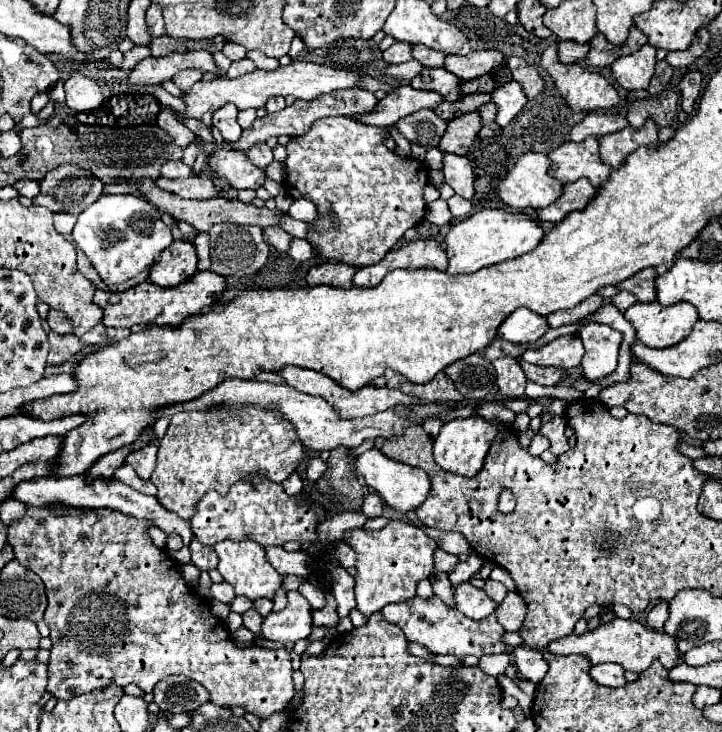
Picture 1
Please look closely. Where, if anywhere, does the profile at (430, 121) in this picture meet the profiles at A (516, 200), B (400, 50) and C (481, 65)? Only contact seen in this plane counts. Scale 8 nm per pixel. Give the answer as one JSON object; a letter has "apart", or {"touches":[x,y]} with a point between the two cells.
{"A":"apart","B":"apart","C":"apart"}

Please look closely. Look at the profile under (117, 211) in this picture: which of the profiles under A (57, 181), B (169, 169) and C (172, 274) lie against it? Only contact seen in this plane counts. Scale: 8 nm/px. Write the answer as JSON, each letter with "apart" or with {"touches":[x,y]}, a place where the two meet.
{"A":{"touches":[91,204]},"B":"apart","C":{"touches":[161,252]}}

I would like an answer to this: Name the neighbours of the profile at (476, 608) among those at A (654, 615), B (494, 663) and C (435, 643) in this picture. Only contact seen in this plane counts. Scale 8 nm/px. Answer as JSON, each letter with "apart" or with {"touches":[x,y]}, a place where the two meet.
{"A":"apart","B":"apart","C":{"touches":[473,618]}}

